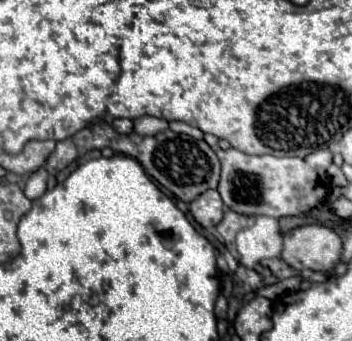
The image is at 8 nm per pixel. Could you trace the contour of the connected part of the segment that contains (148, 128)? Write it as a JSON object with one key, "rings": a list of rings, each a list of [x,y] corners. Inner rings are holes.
{"rings":[[[140,117],[134,119],[134,131],[138,135],[156,135],[160,131],[164,131],[168,127],[168,123],[164,119],[158,117]]]}

